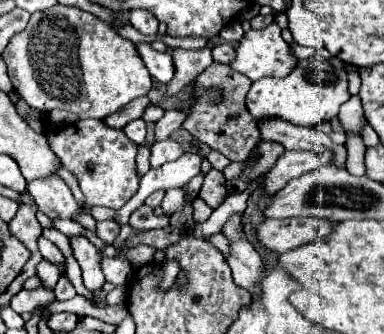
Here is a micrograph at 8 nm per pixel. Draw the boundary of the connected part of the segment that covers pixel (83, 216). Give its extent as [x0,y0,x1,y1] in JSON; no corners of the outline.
[28,178,96,230]

